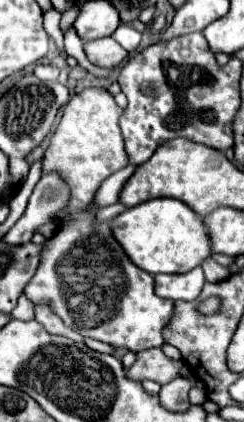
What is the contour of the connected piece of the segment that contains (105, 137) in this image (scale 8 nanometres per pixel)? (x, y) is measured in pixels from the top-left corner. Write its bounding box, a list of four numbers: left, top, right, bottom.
[24,88,174,352]

